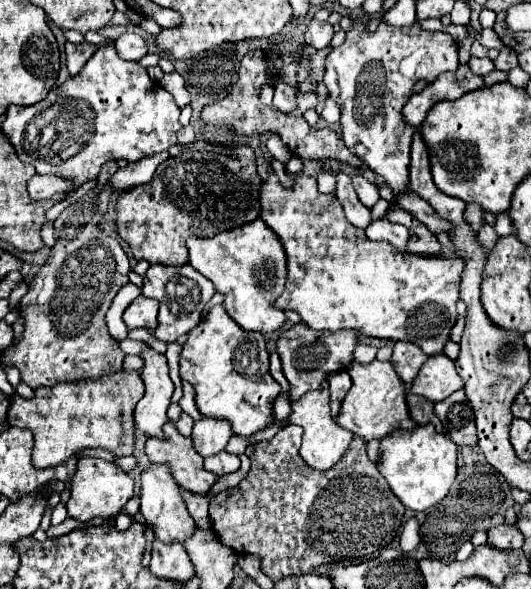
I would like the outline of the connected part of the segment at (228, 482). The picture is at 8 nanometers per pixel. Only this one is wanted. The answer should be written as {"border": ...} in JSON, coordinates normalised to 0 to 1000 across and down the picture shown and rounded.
{"border":[[[461,769],[452,772],[450,778],[456,786],[452,795],[444,801],[424,805],[411,812],[405,822],[399,825],[392,840],[405,842],[420,832],[443,827],[454,815],[458,815],[465,808],[473,789],[471,778]]]}

